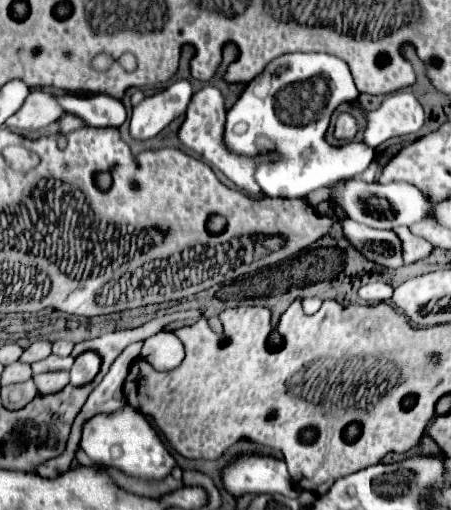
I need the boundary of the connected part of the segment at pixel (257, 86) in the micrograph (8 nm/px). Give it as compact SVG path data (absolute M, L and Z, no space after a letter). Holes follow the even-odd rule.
M283 54L275 60L269 62L269 66L255 76L245 92L239 96L235 106L227 112L227 122L225 122L225 132L223 140L227 140L227 148L235 148L235 152L243 152L243 156L259 156L267 150L261 146L261 138L267 138L273 142L273 150L279 152L285 158L285 165L268 165L266 173L255 174L255 182L261 186L263 194L267 196L279 196L279 198L303 198L311 190L325 188L329 184L335 184L339 180L355 178L359 176L375 158L375 150L365 146L365 148L337 148L331 146L325 140L331 114L337 110L341 102L351 102L353 98L359 96L359 90L355 88L353 76L343 60L331 54ZM281 64L289 64L289 70L283 72L281 76L275 74L275 70Z

